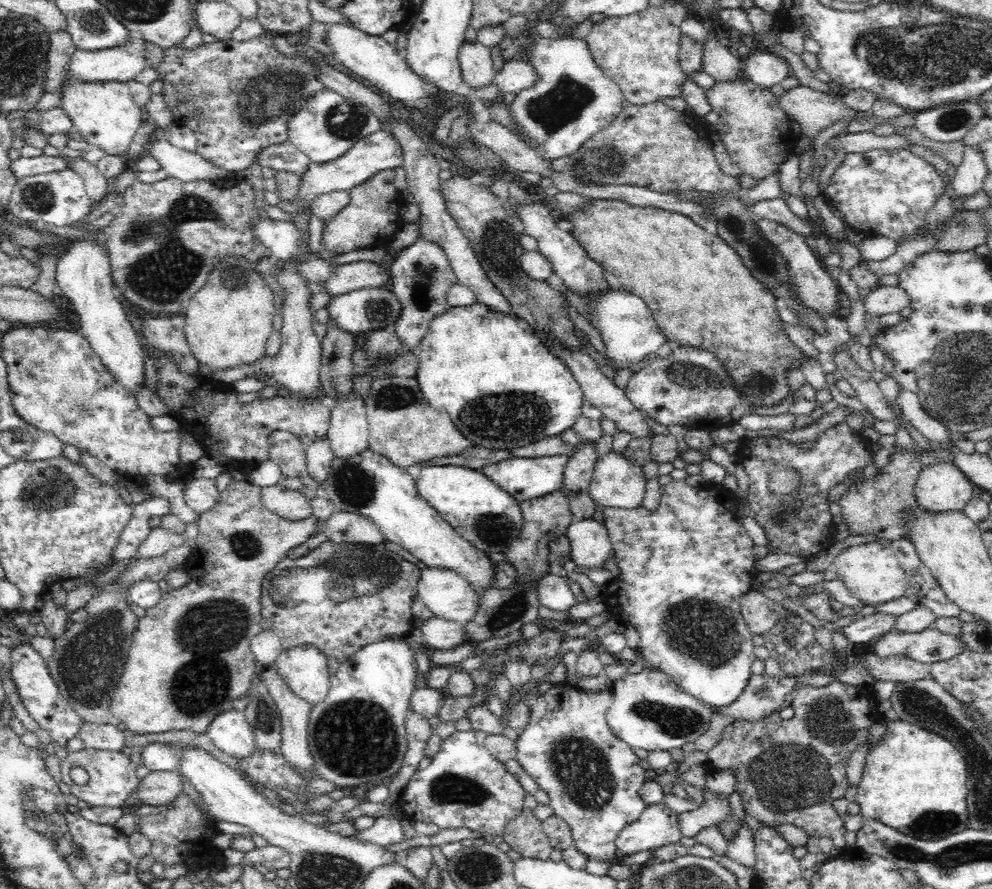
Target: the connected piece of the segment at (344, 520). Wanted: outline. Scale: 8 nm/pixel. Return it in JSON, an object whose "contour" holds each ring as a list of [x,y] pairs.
{"contour":[[[335,510],[329,515],[324,526],[320,528],[320,532],[326,535],[326,540],[336,543],[363,543],[363,544],[385,544],[386,538],[382,531],[369,518],[362,517],[358,513],[350,513]]]}

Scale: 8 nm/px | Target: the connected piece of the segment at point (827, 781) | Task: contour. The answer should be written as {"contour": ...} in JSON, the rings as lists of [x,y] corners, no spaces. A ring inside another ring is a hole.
{"contour":[[[832,682],[827,686],[820,688],[812,688],[810,686],[803,686],[802,688],[797,688],[791,694],[786,696],[786,700],[779,707],[779,710],[775,710],[773,713],[766,715],[765,717],[759,718],[754,722],[746,721],[732,721],[728,724],[722,731],[722,738],[714,746],[708,750],[708,762],[714,770],[734,770],[734,776],[736,779],[735,791],[740,793],[742,804],[744,805],[745,812],[750,814],[752,818],[756,818],[758,822],[762,825],[782,825],[782,824],[794,824],[798,828],[802,828],[808,836],[818,836],[818,838],[828,837],[832,838],[835,848],[846,848],[845,830],[842,819],[837,813],[836,809],[832,808],[832,802],[838,800],[838,798],[844,797],[847,787],[849,786],[846,776],[846,768],[848,766],[848,758],[850,754],[862,745],[866,740],[866,735],[868,734],[868,729],[873,723],[884,721],[878,707],[880,704],[873,700],[873,696],[868,693],[868,688],[862,688],[861,686],[849,686],[843,684],[842,682]],[[783,708],[793,708],[794,715],[790,719],[782,719],[780,717],[779,711]]]}

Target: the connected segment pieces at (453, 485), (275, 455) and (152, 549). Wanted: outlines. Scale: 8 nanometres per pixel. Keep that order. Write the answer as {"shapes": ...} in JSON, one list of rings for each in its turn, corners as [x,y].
{"shapes":[[[[425,466],[415,480],[415,488],[423,500],[433,506],[442,519],[450,523],[467,542],[475,548],[491,553],[504,553],[515,538],[520,536],[523,525],[523,512],[519,502],[502,487],[494,484],[482,471],[463,466]]],[[[287,430],[270,433],[269,459],[281,468],[278,484],[298,490],[310,500],[319,492],[317,482],[308,474],[305,447],[299,436]]],[[[161,525],[146,532],[144,544],[136,552],[136,559],[151,560],[163,556],[176,546],[187,546],[183,534],[162,528]]]]}

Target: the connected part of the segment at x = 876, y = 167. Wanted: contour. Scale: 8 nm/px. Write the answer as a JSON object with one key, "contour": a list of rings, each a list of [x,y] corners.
{"contour":[[[873,149],[862,153],[846,153],[845,159],[835,169],[830,183],[820,194],[829,207],[842,213],[848,226],[855,228],[868,236],[882,235],[896,242],[904,240],[905,234],[914,234],[925,221],[940,194],[944,192],[943,175],[936,171],[934,165],[908,150]]]}

